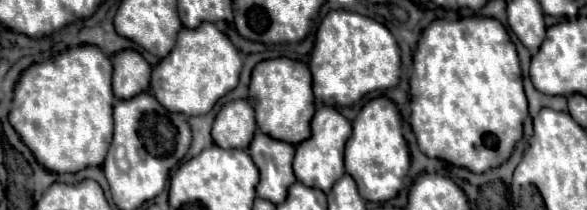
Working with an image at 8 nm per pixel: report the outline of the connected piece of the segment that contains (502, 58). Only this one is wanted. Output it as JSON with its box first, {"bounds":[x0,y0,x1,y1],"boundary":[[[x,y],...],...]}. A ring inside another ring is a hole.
{"bounds":[409,16,527,172],"boundary":[[[469,16],[455,22],[435,20],[427,30],[423,30],[421,40],[415,48],[409,86],[409,122],[417,136],[421,152],[431,158],[445,160],[453,166],[469,168],[471,172],[485,172],[505,162],[523,136],[523,120],[527,118],[527,98],[521,82],[521,66],[507,30],[495,18]],[[489,134],[497,138],[497,144],[493,148],[483,146],[483,138]]]}

